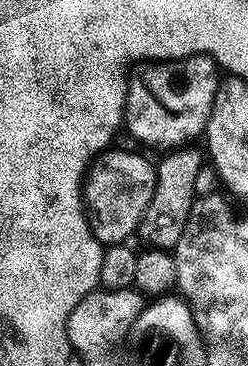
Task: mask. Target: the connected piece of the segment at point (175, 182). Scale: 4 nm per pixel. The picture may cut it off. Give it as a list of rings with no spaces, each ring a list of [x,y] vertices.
[[[173,148],[163,155],[161,162],[155,163],[156,183],[154,196],[150,196],[150,204],[140,221],[138,238],[144,241],[145,247],[154,250],[175,251],[178,240],[188,223],[192,205],[198,201],[194,188],[194,176],[198,176],[198,168],[206,165],[206,158],[193,148]]]

